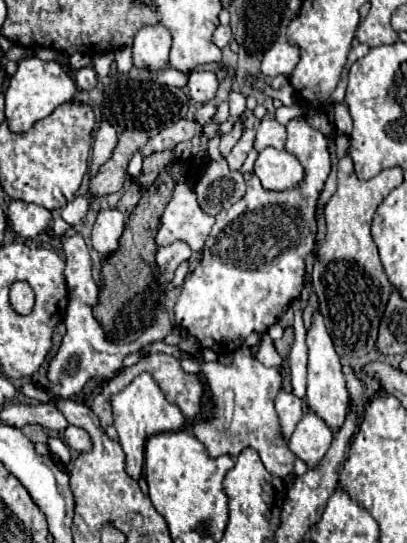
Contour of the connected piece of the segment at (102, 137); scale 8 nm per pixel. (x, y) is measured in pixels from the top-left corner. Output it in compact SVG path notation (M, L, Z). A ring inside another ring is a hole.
M102 116L96 138L94 138L94 146L92 146L92 162L88 170L90 176L96 176L100 172L100 166L112 156L116 144L118 144L118 136L116 136L114 126Z

